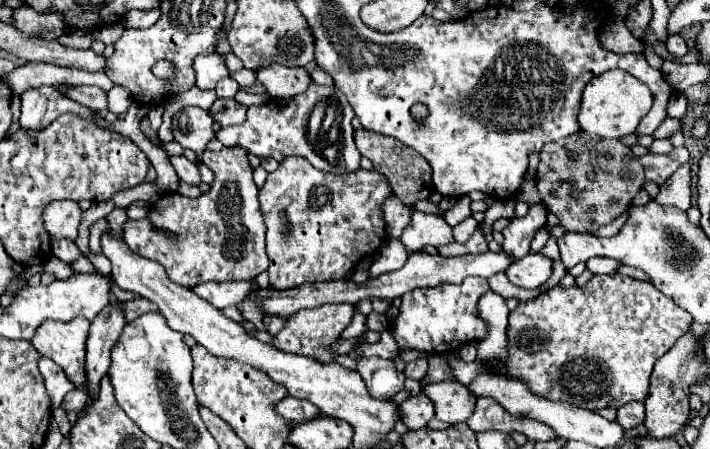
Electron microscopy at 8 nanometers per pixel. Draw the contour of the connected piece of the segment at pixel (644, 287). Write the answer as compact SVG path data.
M595 274L585 286L555 286L533 300L519 302L519 306L509 314L507 356L493 362L487 370L515 378L543 398L587 410L599 410L605 406L617 408L627 402L639 402L647 396L653 364L689 330L691 322L691 314L661 294L651 286L651 282L621 274Z

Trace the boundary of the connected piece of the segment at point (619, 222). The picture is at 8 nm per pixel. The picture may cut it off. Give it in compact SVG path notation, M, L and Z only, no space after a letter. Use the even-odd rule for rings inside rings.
M624 212L619 218L615 219L612 223L607 224L607 226L600 227L595 235L599 237L612 237L621 230L628 220L628 212Z

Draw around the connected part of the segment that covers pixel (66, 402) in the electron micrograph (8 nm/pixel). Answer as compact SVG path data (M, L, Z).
M69 392L65 398L63 398L63 404L61 408L69 414L69 412L81 412L87 404L87 394L83 392Z

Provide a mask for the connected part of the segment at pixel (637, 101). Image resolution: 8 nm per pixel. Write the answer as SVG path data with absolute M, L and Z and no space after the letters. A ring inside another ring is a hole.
M607 70L595 76L583 90L579 126L599 138L623 138L635 134L641 118L651 110L653 98L643 82L625 70Z

